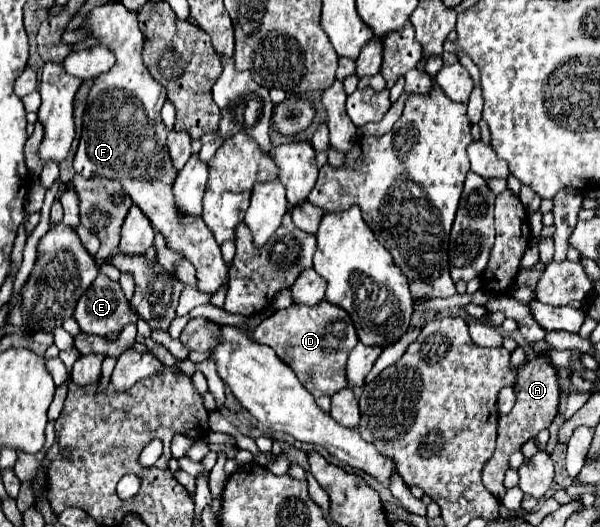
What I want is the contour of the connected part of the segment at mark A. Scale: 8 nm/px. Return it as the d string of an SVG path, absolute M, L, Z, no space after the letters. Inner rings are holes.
M539 355L539 357L531 359L531 361L527 361L519 369L519 379L517 379L517 385L515 385L515 395L517 395L517 401L515 401L511 413L499 417L497 449L495 449L493 457L483 467L483 485L497 499L503 499L503 495L505 495L503 477L505 477L505 471L509 469L509 457L511 457L511 453L515 453L517 449L521 449L521 445L525 441L533 439L541 429L547 429L551 425L551 421L555 419L555 415L557 415L559 379L557 379L555 367L549 365L549 361L547 361L545 355Z

